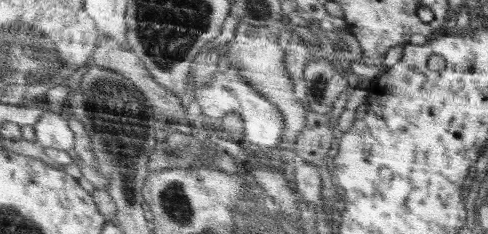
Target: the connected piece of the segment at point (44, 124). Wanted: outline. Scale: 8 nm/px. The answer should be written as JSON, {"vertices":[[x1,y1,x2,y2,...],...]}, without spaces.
{"vertices":[[47,112,34,127,37,142,44,148,56,147,69,151,76,146,76,133,63,115]]}

